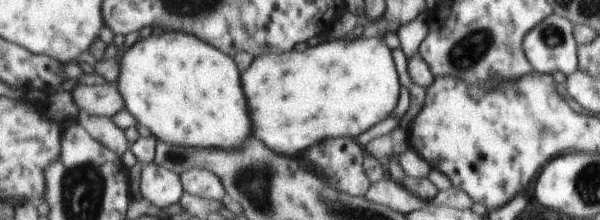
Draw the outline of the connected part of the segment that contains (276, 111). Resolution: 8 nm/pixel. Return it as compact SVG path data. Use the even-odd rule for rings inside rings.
M356 37L352 40L324 40L318 46L304 52L290 50L282 56L258 56L244 70L244 90L248 90L248 108L252 110L252 122L256 122L254 138L264 142L276 154L294 156L306 150L312 142L331 141L332 138L356 139L370 126L388 118L398 102L400 82L392 62L392 54L383 40Z

